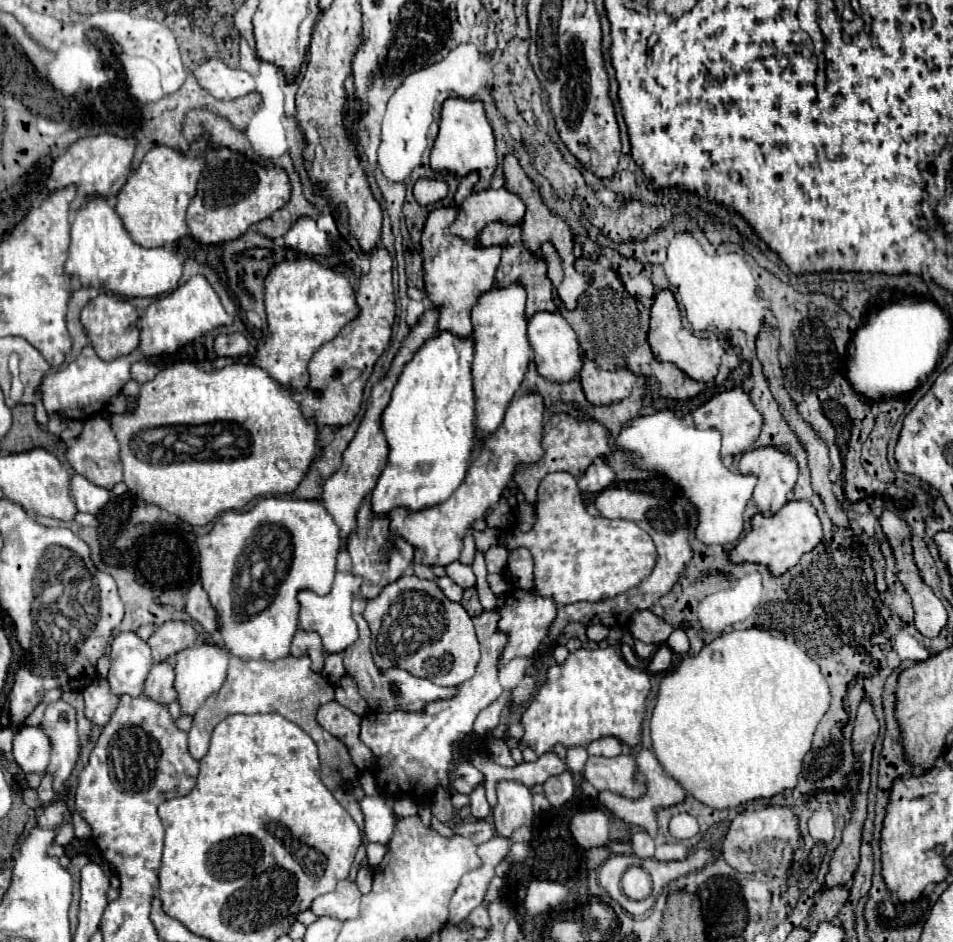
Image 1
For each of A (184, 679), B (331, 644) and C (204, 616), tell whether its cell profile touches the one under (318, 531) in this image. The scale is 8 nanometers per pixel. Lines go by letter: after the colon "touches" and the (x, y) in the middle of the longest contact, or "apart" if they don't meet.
A: touches (224, 648)
B: touches (311, 592)
C: touches (210, 603)

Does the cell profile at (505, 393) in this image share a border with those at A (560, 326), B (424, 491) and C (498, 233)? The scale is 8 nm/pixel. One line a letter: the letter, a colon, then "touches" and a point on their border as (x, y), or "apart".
A: touches (527, 340)
B: touches (473, 389)
C: touches (523, 288)

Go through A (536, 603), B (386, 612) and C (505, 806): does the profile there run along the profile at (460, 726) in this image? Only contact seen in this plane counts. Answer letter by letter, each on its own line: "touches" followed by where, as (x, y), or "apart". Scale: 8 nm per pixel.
A: touches (501, 632)
B: touches (479, 650)
C: apart

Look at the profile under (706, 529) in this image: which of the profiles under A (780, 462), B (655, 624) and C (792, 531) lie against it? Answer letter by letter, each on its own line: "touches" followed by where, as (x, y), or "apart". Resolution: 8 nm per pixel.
A: touches (747, 474)
B: apart
C: touches (739, 537)

